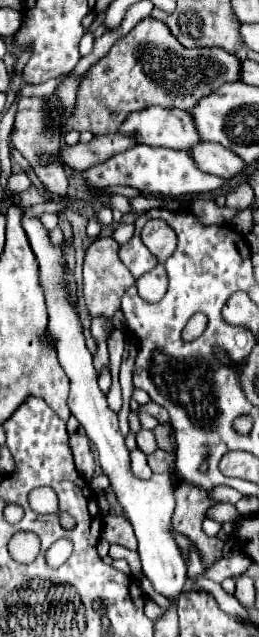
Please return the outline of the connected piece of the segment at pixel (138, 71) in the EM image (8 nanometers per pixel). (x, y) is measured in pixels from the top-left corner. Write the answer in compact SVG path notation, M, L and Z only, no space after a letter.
M149 17L117 39L107 55L89 67L79 83L73 111L61 119L63 133L75 129L107 135L117 131L127 115L151 105L189 111L199 99L203 99L203 95L215 91L215 87L235 81L239 81L239 59L235 55L221 47L185 49L161 21Z

